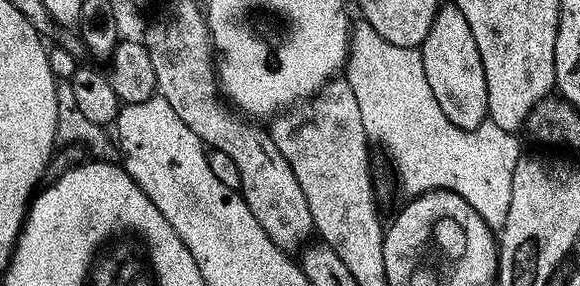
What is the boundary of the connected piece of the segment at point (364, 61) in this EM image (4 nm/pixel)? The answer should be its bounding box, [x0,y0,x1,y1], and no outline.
[345,20,521,226]

